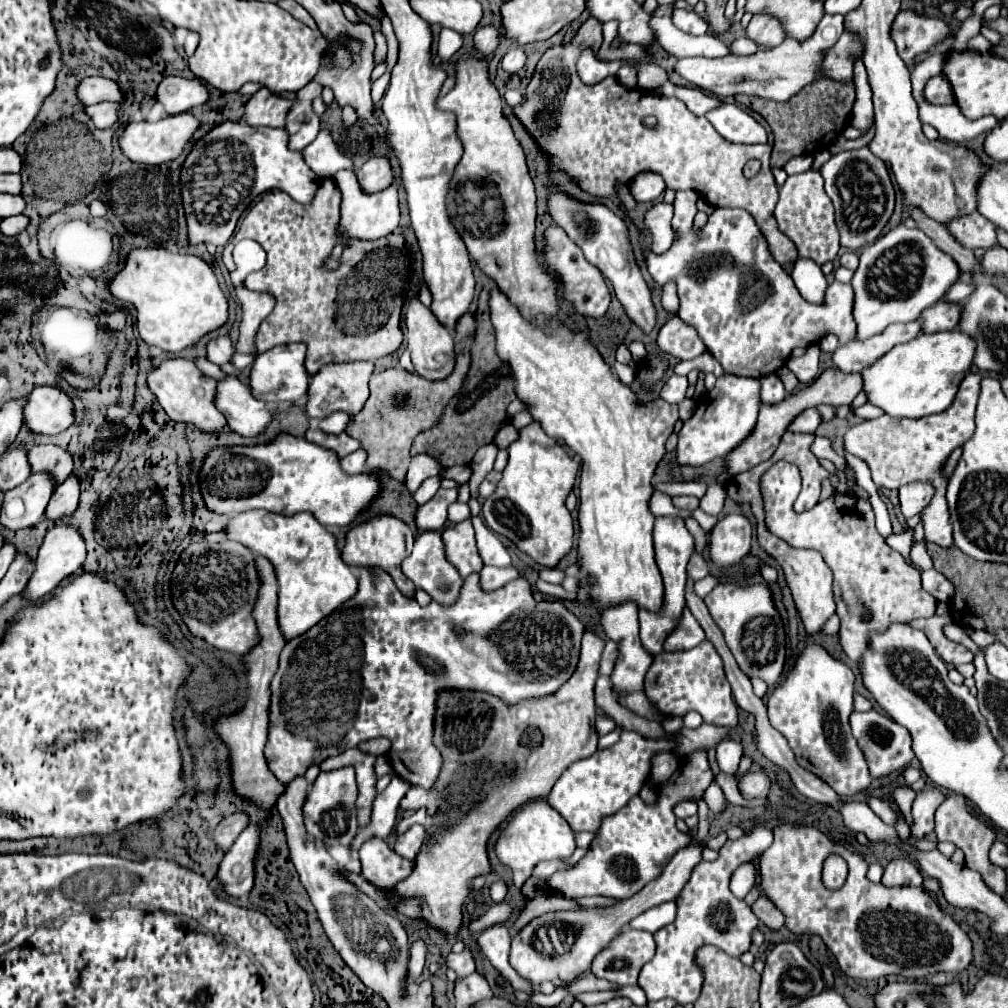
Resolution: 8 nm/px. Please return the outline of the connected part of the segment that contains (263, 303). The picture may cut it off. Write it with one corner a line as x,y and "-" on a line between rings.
234,270
230,273
236,296
242,306
242,319
239,323
239,339
235,345
237,351
255,355
255,335
259,323
273,311
275,299
267,293
246,290
245,273

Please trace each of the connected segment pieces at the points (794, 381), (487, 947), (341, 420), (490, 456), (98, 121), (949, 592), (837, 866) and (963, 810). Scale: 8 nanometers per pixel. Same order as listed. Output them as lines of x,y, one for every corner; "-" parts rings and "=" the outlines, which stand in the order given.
785,363
777,372
778,376
780,376
787,395
791,395
793,390
796,388
797,384
799,383
798,379
794,375
792,371
790,371
=
493,925
489,929
485,929
481,933
481,937
477,939
479,947
483,949
485,957
493,963
493,967
503,973
503,977
507,977
513,985
513,989
519,989
519,991
525,991
527,995
533,993
529,981
523,981
523,977
519,977
511,965
509,965
509,943
511,943
511,935
509,935
509,929
503,927
503,925
=
333,413
321,421
317,421
317,429
323,431
323,433
333,433
333,435
339,435
347,421
351,421
351,415
349,413
=
495,443
482,446
475,454
471,469
473,474
469,481
470,494
476,499
479,497
478,487
488,473
493,470
499,448
=
99,103
99,105
85,107
85,113
91,117
91,121
95,123
95,127
105,129
105,127
111,127
111,125
119,123
117,109
119,109
117,103
=
929,569
929,571
921,571
921,585
927,593
931,593
937,601
943,601
947,605
953,603
955,597
955,585
945,579
939,571
=
835,853
823,863
823,883
827,889
839,889
843,885
843,859
=
953,795
953,797
947,797
945,803
937,809
935,813
935,833
939,839
945,839
945,841
953,841
963,853
965,853
965,865
969,869
975,869
983,875
983,881
987,883
987,887
999,895
1005,895
1007,891
1007,875
1001,867
993,865
987,857
989,853
989,847
991,847
991,841
995,841
995,833
985,825
981,823
979,819
975,819
969,811
967,811
967,805
965,805
965,797
963,795

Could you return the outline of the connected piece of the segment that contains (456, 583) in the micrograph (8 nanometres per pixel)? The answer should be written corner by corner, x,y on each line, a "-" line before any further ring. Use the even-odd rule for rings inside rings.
439,531
417,535
413,553
403,561
403,573
439,603
455,601
463,583
457,569
443,555

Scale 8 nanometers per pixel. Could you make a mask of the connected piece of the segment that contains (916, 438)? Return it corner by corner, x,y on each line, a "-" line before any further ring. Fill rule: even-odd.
967,373
963,383
959,385
959,391
955,395
955,401
949,409
933,415
925,415
921,419
897,419
881,415
871,421
863,421
855,427
851,427
845,433
845,451
851,455
857,455
863,459
871,473
873,481
879,489
897,489
899,485
913,483
913,481
927,481
933,485
935,495
929,503
929,507
921,513
921,523
925,529
925,541
937,543
939,547
951,547
951,519
949,519
949,507
945,501
945,489
947,489
947,477
943,475
943,467
953,453
953,449
961,447
965,441
971,439
975,431
975,407
977,397
981,389
983,377
979,373

